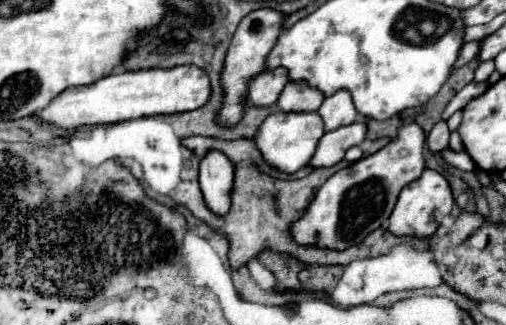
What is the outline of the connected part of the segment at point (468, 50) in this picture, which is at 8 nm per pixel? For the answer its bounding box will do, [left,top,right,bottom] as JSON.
[453,40,483,70]

